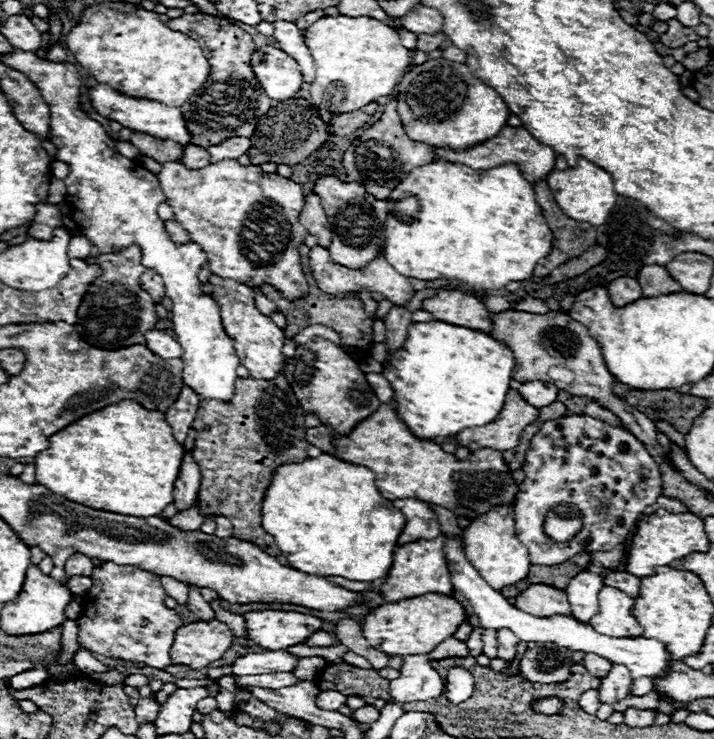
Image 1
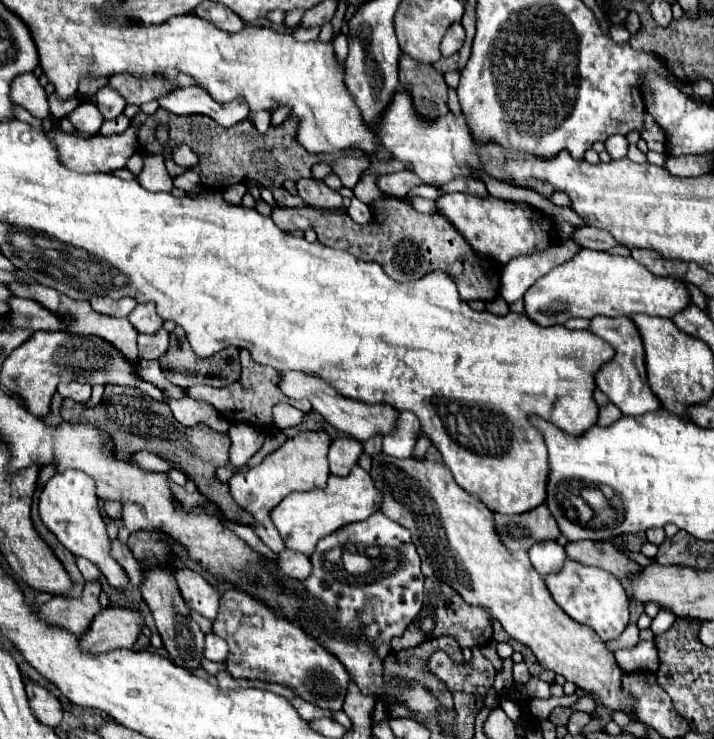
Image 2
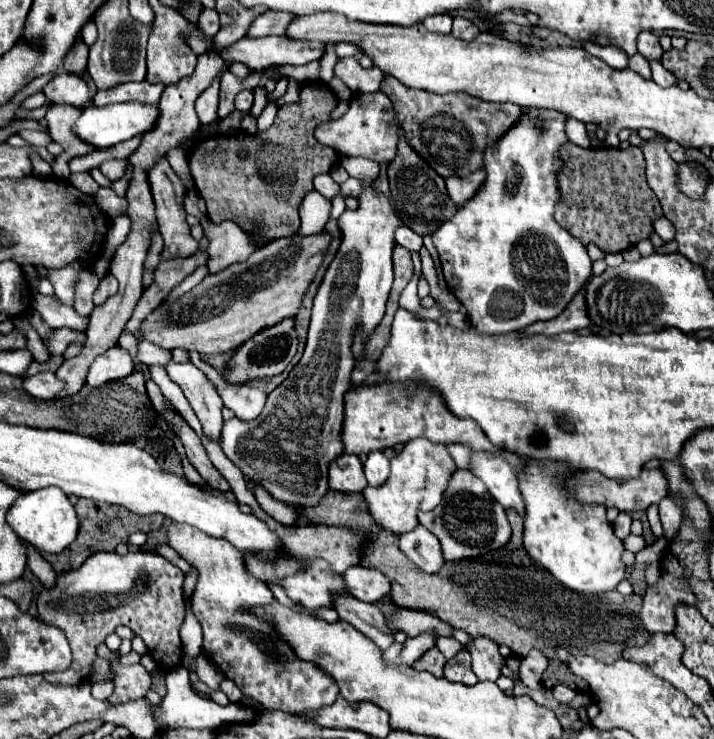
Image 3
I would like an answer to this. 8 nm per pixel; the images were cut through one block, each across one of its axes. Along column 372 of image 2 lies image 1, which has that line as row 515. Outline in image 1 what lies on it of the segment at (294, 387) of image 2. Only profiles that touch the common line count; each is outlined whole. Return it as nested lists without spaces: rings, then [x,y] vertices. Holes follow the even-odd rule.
[[[408,498],[408,500],[394,500],[394,506],[406,516],[406,526],[398,538],[398,544],[432,540],[442,534],[436,514],[424,502]]]

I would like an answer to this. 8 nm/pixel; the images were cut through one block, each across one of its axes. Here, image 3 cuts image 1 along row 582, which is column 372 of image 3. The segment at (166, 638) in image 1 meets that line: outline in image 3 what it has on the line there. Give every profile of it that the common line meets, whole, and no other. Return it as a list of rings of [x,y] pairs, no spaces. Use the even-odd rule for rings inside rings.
[[[380,90],[372,94],[356,92],[350,100],[350,108],[346,110],[346,114],[338,120],[328,120],[324,124],[320,124],[314,130],[314,138],[324,146],[334,148],[338,154],[362,156],[378,164],[392,162],[396,156],[398,138],[400,138],[400,122],[398,122],[392,102]],[[324,124],[326,124],[326,130],[324,130]]]

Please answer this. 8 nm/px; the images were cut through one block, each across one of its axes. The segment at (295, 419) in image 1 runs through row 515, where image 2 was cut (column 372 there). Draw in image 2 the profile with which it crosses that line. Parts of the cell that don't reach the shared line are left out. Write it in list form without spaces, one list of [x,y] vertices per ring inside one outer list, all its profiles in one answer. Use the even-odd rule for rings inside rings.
[[[384,198],[372,204],[372,212],[374,212],[374,220],[368,222],[368,226],[364,224],[356,224],[352,222],[352,218],[348,218],[346,212],[338,212],[338,210],[314,210],[314,208],[274,208],[272,210],[272,220],[276,222],[276,226],[284,232],[296,232],[296,230],[308,230],[312,228],[318,234],[318,242],[330,246],[330,248],[338,248],[338,250],[346,250],[352,256],[360,258],[360,260],[370,260],[370,262],[378,262],[384,272],[396,280],[396,282],[412,282],[412,280],[420,280],[426,274],[440,270],[446,272],[448,276],[454,278],[460,296],[470,302],[470,300],[484,300],[490,302],[500,294],[500,278],[502,278],[502,264],[496,264],[488,258],[482,258],[472,250],[472,246],[466,242],[466,238],[448,222],[448,218],[444,218],[444,214],[440,212],[432,212],[432,214],[424,214],[418,212],[406,198]]]

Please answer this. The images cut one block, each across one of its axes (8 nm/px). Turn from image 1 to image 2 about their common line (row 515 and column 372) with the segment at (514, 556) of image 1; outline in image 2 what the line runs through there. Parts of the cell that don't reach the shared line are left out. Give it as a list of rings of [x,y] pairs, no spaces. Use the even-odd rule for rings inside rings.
[[[356,464],[350,470],[350,474],[344,478],[330,476],[326,486],[320,490],[288,494],[270,512],[270,518],[272,518],[272,524],[278,528],[286,550],[294,550],[294,552],[300,552],[304,556],[312,556],[314,546],[322,536],[332,534],[334,530],[350,524],[350,522],[366,520],[370,514],[380,510],[380,502],[382,502],[382,496],[374,488],[370,474]]]

